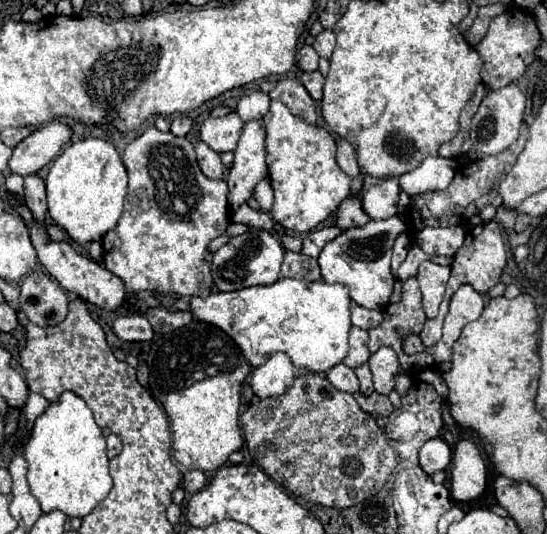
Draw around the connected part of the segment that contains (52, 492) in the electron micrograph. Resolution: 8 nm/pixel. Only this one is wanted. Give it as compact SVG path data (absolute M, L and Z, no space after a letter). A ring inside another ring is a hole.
M64 392L60 400L56 404L50 404L46 412L34 422L30 440L24 446L24 458L28 460L28 484L34 498L40 502L42 512L60 510L68 518L84 518L112 490L112 478L108 474L106 440L102 436L102 430L94 422L92 410L86 406L86 402L72 392Z

